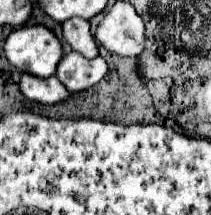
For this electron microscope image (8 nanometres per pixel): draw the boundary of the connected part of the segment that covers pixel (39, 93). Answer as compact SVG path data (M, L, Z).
M22 75L20 77L20 91L26 99L44 103L44 105L54 105L64 101L70 93L68 89L56 79L56 75L48 79L40 79L36 75Z

